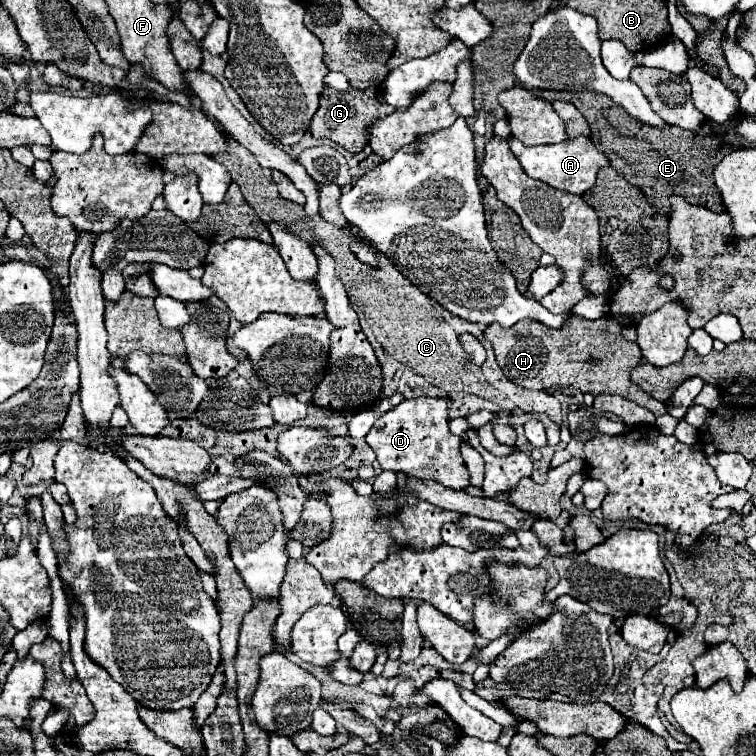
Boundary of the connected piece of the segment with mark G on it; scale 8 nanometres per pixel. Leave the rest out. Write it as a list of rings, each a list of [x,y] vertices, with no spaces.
[[[349,88],[347,92],[327,90],[325,94],[321,94],[319,108],[311,120],[311,134],[313,138],[329,138],[347,152],[361,152],[363,146],[367,144],[365,128],[375,120],[393,112],[395,108],[383,100],[381,88],[367,88],[367,90]]]

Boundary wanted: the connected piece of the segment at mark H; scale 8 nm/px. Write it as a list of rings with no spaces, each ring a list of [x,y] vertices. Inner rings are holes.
[[[573,314],[569,318],[569,324],[559,330],[545,328],[535,320],[521,320],[509,328],[489,324],[483,334],[493,344],[499,368],[517,386],[529,390],[557,390],[573,386],[593,396],[619,394],[651,410],[655,416],[667,414],[667,406],[663,402],[647,396],[647,392],[631,382],[629,374],[641,362],[641,348],[633,342],[623,340],[621,328],[623,324],[611,316],[589,320]]]

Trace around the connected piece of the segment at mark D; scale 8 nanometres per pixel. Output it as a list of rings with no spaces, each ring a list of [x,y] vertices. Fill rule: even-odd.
[[[441,398],[403,400],[395,410],[389,410],[375,420],[367,442],[377,454],[377,462],[383,471],[403,472],[417,479],[435,480],[455,490],[465,490],[471,484],[467,466],[459,452],[461,438],[449,432],[447,404]]]

